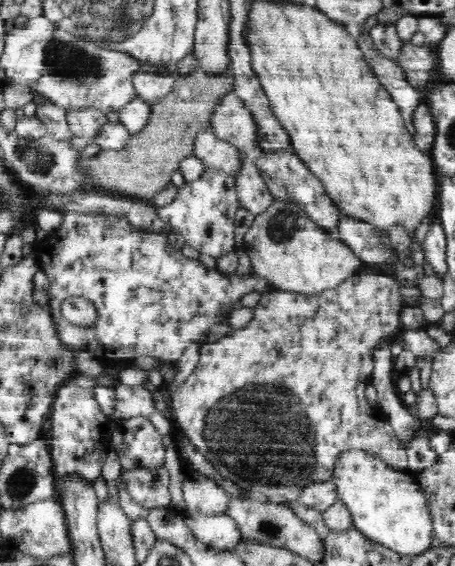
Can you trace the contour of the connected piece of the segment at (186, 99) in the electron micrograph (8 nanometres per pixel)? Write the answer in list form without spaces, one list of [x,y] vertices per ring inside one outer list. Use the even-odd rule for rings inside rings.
[[[227,66],[220,73],[202,69],[176,75],[175,85],[170,94],[151,106],[148,124],[133,135],[128,147],[119,151],[100,151],[85,164],[95,174],[93,188],[142,200],[154,199],[173,182],[174,171],[181,162],[193,154],[197,134],[211,130],[211,118],[222,99],[235,88],[234,71]]]

